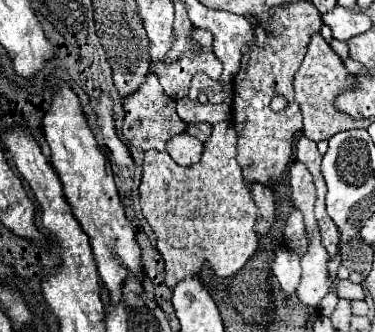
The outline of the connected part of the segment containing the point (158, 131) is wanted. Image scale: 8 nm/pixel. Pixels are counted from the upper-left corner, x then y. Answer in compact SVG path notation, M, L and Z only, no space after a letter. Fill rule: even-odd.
M156 73L148 75L146 81L142 83L142 87L134 95L124 99L124 113L126 113L124 123L122 123L124 139L140 151L148 151L148 149L166 151L166 143L170 141L170 137L174 137L178 133L184 133L186 127L188 127L186 121L182 121L178 117L176 101L164 93Z

